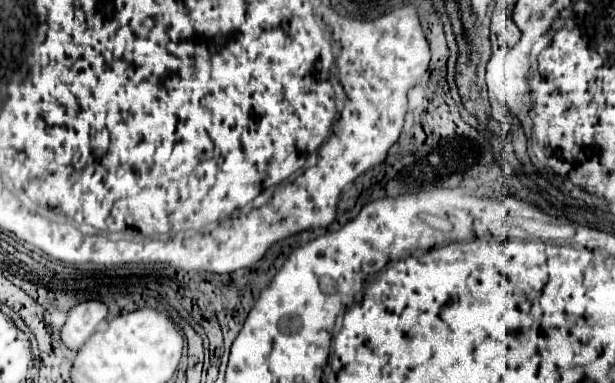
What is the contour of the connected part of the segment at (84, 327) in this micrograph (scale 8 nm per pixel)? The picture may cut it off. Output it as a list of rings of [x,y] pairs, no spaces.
[[[85,301],[75,305],[69,311],[67,323],[61,329],[63,343],[69,349],[79,351],[81,345],[93,335],[93,331],[97,331],[97,327],[105,321],[105,317],[107,317],[107,307],[99,301]]]

